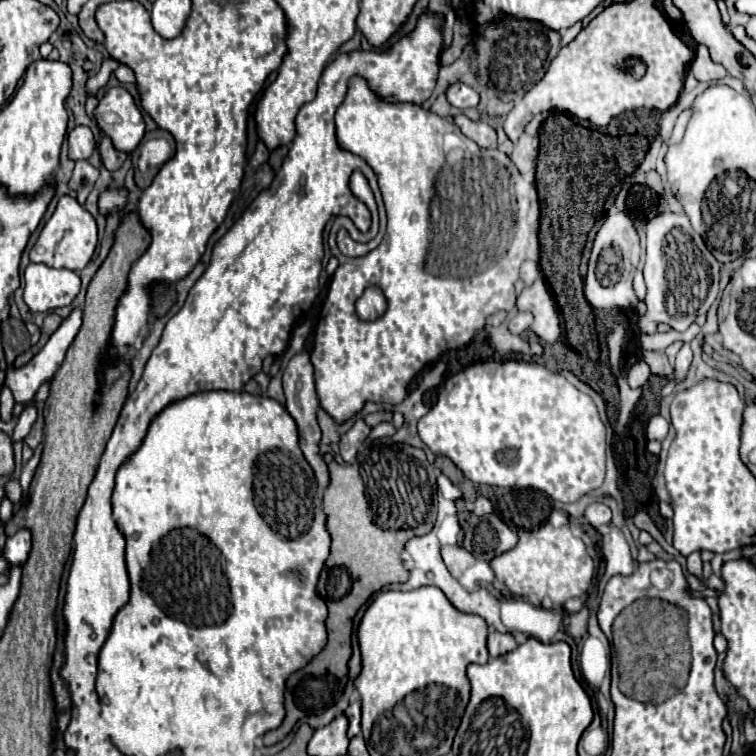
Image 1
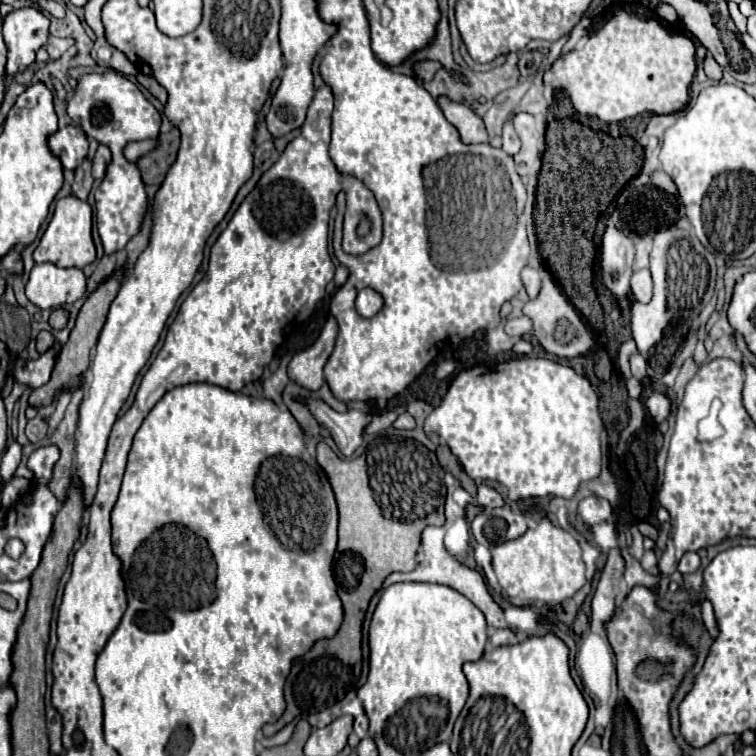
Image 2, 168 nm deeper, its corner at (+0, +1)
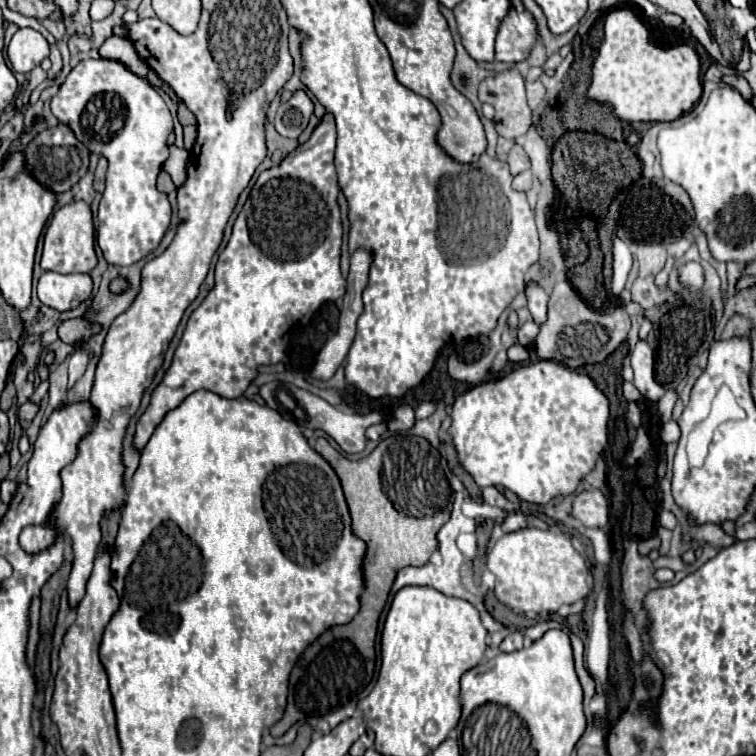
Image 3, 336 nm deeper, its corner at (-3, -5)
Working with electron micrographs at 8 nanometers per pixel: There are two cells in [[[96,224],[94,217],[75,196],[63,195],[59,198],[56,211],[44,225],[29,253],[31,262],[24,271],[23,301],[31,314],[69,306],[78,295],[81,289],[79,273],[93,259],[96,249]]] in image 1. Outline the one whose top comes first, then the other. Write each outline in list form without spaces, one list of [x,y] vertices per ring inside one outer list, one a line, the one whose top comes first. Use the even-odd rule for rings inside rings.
[[[63,195],[59,198],[56,211],[44,225],[36,244],[29,255],[32,263],[43,263],[57,269],[70,269],[80,273],[93,259],[97,245],[97,225],[94,217],[75,196]]]
[[[32,263],[24,271],[23,301],[31,314],[70,305],[81,289],[79,273]]]

